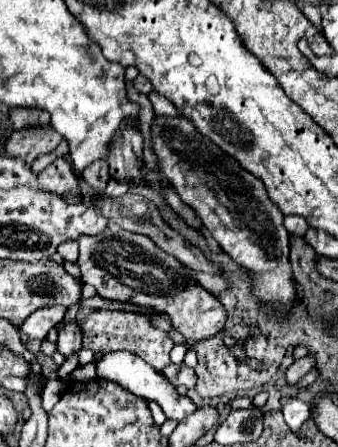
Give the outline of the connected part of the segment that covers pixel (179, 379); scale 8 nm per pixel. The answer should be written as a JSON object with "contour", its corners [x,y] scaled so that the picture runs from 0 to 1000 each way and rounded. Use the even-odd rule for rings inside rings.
{"contour":[[[509,817],[515,826],[485,826],[479,834],[515,857],[515,861],[544,861],[556,870],[574,870],[580,866],[580,839],[574,839],[574,826],[568,821],[550,821],[550,817]]]}

